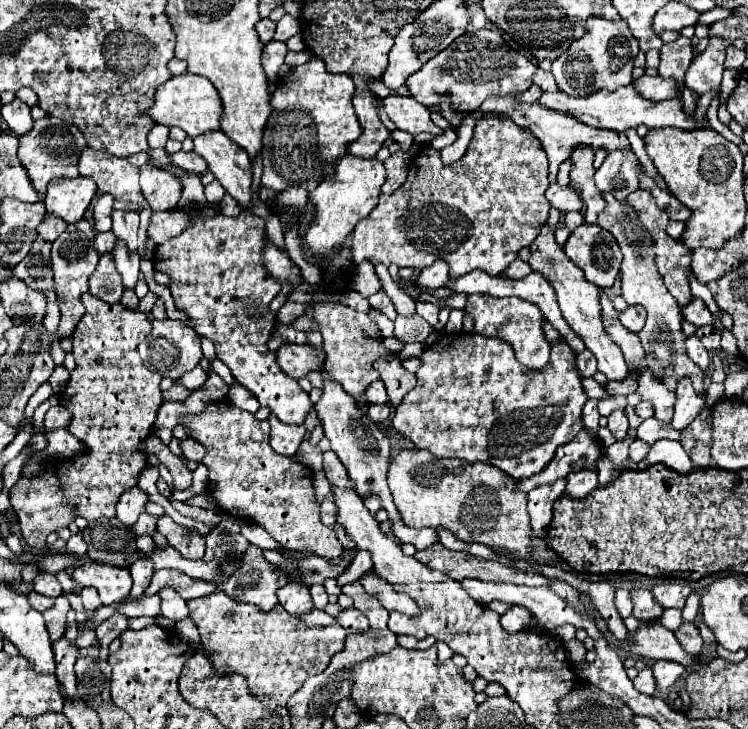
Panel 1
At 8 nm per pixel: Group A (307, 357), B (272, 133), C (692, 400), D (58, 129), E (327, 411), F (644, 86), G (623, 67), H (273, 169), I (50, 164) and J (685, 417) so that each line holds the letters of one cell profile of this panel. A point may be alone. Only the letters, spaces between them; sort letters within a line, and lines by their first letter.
A
B H
C J
D I
E
F
G

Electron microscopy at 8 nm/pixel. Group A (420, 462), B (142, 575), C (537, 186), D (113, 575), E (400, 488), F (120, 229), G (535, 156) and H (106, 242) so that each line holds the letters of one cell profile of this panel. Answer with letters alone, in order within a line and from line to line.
A E
B
C G
D
F
H

